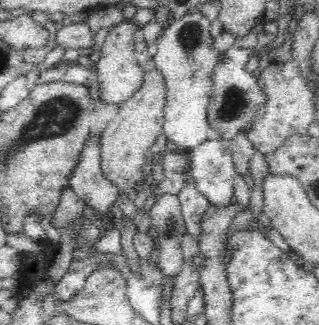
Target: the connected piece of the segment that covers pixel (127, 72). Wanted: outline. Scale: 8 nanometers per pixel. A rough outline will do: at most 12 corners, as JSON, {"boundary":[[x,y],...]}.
{"boundary":[[124,20],[109,28],[97,72],[99,99],[121,105],[144,84],[135,57],[140,28]]}

